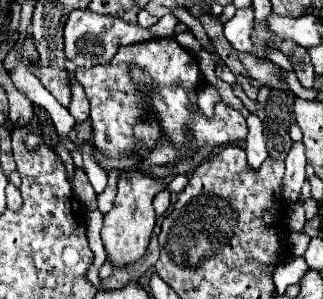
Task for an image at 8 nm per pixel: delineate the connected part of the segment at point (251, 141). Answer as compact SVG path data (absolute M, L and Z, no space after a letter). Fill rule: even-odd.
M251 113L247 117L247 127L249 127L249 135L247 135L247 143L245 143L245 153L247 153L249 165L253 165L253 169L257 169L267 159L267 141L265 141L265 133L263 133L263 123L257 115Z

